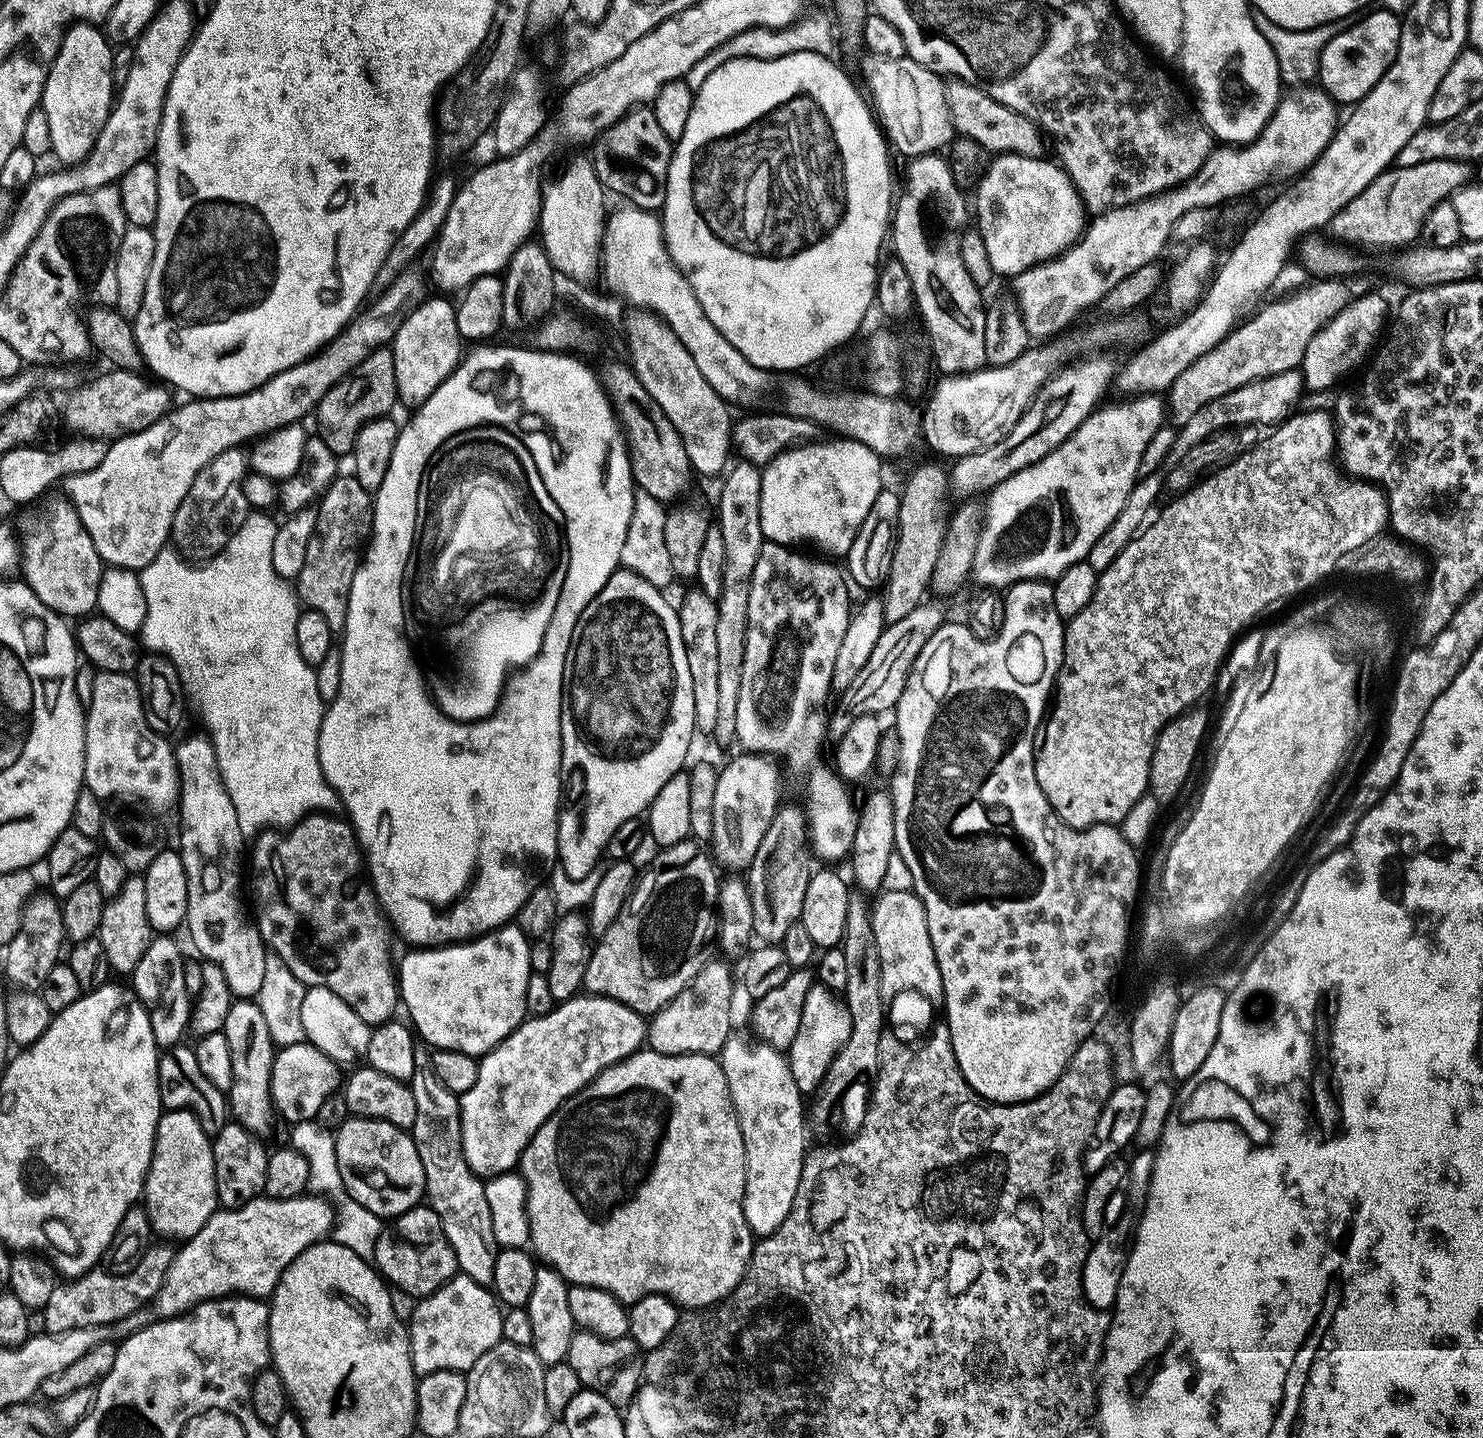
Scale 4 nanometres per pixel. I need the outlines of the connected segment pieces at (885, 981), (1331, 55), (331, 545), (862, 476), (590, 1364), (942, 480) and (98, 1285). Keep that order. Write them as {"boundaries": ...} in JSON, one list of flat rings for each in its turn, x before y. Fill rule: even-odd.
{"boundaries":[[[881,891,871,901,870,907,885,1001,892,1000,894,994,902,994,902,990,918,990,918,994,922,994,933,1006,939,1005,944,999,942,974,938,970,938,958,934,958,934,946,926,926,926,910,916,893]],[[1383,10,1371,12,1364,14,1369,16,1361,15,1352,22,1357,24,1349,23,1341,27,1339,34,1330,38,1320,55,1319,87,1327,92,1337,105,1357,104,1363,96,1370,94,1370,90,1374,90,1374,86,1378,86,1378,78,1382,78,1382,74,1386,74,1386,70,1390,70,1396,60,1401,17,1395,12]],[[337,475,318,501,314,534,310,538,310,546,306,546,306,566,302,566,299,576,294,581,294,591,301,605,305,609,322,614,333,634,343,633,346,626,350,586,354,582,354,574,362,563,362,553,372,535,373,499,373,493,366,491,357,482,355,475]],[[844,438,839,442,841,444,824,444,821,448,816,448,817,446,804,446,799,450,789,450,783,452,780,456,776,456,769,464,763,465,760,477,762,478,762,534,765,541,789,546,813,544,814,547,821,548,824,552,829,552,829,554,824,553,829,557,847,557,850,546,856,537,856,532,862,526,862,522,866,522,866,514,870,514,870,506,874,506,874,498,878,498,878,494,880,493,882,487,882,481,880,481,880,464,882,464,882,460,881,457,876,455,874,450,870,450,862,442,851,438]],[[577,1330,570,1338,570,1350,566,1362,570,1366,570,1370,574,1370,574,1374,578,1374,581,1385,587,1391,602,1394,602,1398,606,1398,611,1404,627,1406,632,1403,632,1399,636,1397,636,1392,641,1386,644,1374,644,1357,645,1353,632,1341,629,1335,611,1340,602,1338,593,1332]],[[926,462,916,467,904,488,901,487,896,544,894,551,892,551,890,574,882,590,884,596,882,595,881,599,884,621,887,625,906,618,906,615,923,603,924,594,925,592,927,594,931,587,935,563,938,562,945,534,948,533,948,521,952,513,951,502,948,504,950,494,952,495,952,487,949,471,946,466,944,468,936,462]],[[156,1242,146,1250,142,1262,138,1262,138,1266,130,1270,130,1274,114,1274,97,1266,91,1272,83,1272,81,1276,73,1276,57,1283,54,1294,50,1294,50,1302,46,1302,43,1308,46,1314,46,1333,107,1328,127,1319,140,1308,151,1305,174,1257,176,1248,171,1243]]]}

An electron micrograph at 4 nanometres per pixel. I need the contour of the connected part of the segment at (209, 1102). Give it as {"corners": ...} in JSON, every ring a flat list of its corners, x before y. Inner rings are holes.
{"corners":[[181,1042,173,1044,171,1048,163,1049,160,1052,158,1062,158,1090,160,1091,161,1109,173,1112,174,1110,186,1110,202,1122,202,1130,209,1138,217,1136,224,1124,229,1123,230,1109,225,1093,210,1078,206,1078,206,1073,198,1067,195,1047]]}

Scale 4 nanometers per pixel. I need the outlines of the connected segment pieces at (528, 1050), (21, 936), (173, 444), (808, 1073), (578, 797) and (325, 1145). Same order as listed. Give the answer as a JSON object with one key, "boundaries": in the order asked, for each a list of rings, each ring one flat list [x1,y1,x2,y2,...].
{"boundaries":[[[577,994,570,1000,557,1003,550,1014,525,1019,524,1023,519,1024,497,1048,493,1048,492,1051,486,1053,486,1055,479,1057,480,1069,478,1070,478,1078,474,1081,474,1086,470,1086,470,1090,459,1093,462,1150,465,1154,466,1162,469,1163,470,1170,473,1171,474,1175,481,1178,501,1176,503,1172,513,1171,513,1169,519,1165,520,1155,526,1150,530,1138,534,1138,536,1131,541,1128,574,1093,581,1092,602,1070,606,1070,610,1065,616,1064,619,1060,626,1059,626,1057,631,1056,634,1052,641,1051,645,1040,645,1017,641,1015,641,1013,630,1010,622,1002,611,1000,605,996]],[[33,895,29,900,20,932,14,934,12,941,3,949,5,978,13,984,13,989,34,993,39,993,42,982,46,982,46,974,50,974,50,970,61,963,66,948,64,923,57,897,40,895]],[[412,270,401,272,387,291,375,297,376,302,370,312,365,311,359,319,349,323,336,339,323,345,310,359,290,366,290,370,282,370,282,374,274,374,274,378,270,378,262,386,243,392,240,396,189,399,187,401,189,404,182,405,180,409,177,407,175,410,170,410,158,422,154,422,154,426,111,441,106,450,106,458,102,458,102,462,98,462,96,468,65,479,62,487,68,492,76,492,74,509,80,516,82,526,90,534,94,542,94,550,98,550,101,561,113,568,133,570,145,568,169,543,174,514,182,498,186,498,190,486,194,486,194,478,210,461,218,458,218,454,226,450,247,445,257,438,264,438,269,432,277,432,279,428,285,428,288,424,301,423,307,412,308,415,315,413,320,405,320,399,339,380,349,376,354,366,362,362,362,358,366,358,375,348,391,345,400,321,426,296,424,284,414,272]],[[813,983,810,994,806,994,806,1003,802,1005,798,1034,794,1034,794,1042,786,1050,790,1074,794,1074,794,1082,801,1094,812,1094,819,1089,826,1078,826,1070,830,1070,830,1062,834,1062,838,1050,846,1046,851,1033,852,1015,847,1003,823,984]],[[617,570,578,618,560,719,560,771,566,777,566,803,556,826,558,864,570,878,590,874,607,853,614,830,630,818,643,817,658,790,689,763,692,736,697,735,694,682,690,682,680,613,664,596,646,578]],[[304,1120,301,1124,295,1125,291,1131,291,1147,297,1148,306,1160,310,1162,308,1192,323,1194,335,1205,338,1205,338,1211,334,1216,333,1239,336,1243,346,1246,346,1250,354,1250,354,1254,365,1258,371,1257,372,1251,376,1249,376,1240,380,1236,382,1220,381,1217,376,1216,370,1210,366,1210,358,1202,354,1202,354,1198,350,1198,350,1194,344,1188,342,1174,338,1170,336,1137,333,1129,321,1126,316,1120]]]}

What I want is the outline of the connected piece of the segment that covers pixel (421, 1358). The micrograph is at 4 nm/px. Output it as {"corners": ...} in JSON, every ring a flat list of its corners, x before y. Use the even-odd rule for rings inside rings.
{"corners":[[457,1274,434,1294,417,1303,407,1325,412,1369,420,1376,438,1370,467,1373,469,1368,502,1339,502,1305,485,1285]]}

